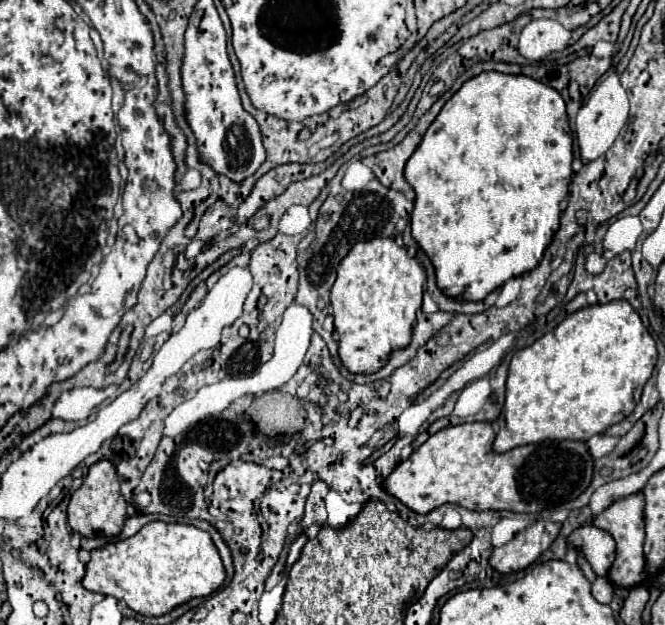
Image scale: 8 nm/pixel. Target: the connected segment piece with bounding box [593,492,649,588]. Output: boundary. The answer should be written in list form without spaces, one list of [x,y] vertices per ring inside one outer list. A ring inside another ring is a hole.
[[[635,492],[631,496],[625,496],[623,500],[613,502],[609,508],[605,508],[601,514],[597,514],[593,518],[593,524],[605,532],[609,532],[615,542],[617,542],[617,558],[607,574],[607,578],[623,588],[633,588],[639,586],[637,582],[645,582],[649,578],[647,572],[647,560],[643,554],[643,542],[645,542],[645,522],[643,522],[643,508],[645,508],[645,500],[643,500],[643,492]]]

